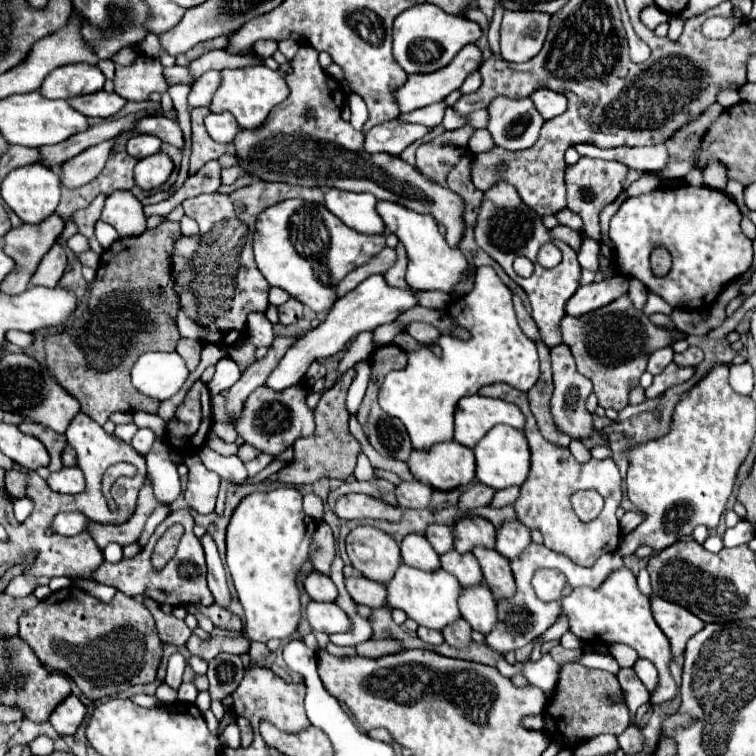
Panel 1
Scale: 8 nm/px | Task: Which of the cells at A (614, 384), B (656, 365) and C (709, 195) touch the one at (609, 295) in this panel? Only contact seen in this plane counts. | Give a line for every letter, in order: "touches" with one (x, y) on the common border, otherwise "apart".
A: touches (596, 308)
B: apart
C: touches (621, 275)

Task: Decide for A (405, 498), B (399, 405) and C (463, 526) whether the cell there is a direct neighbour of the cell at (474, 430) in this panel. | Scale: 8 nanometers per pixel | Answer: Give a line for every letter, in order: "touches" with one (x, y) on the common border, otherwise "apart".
A: apart
B: touches (455, 409)
C: apart

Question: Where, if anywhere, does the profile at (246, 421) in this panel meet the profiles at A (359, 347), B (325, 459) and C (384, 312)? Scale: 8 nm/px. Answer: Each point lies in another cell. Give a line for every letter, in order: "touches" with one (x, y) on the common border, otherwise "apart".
A: apart
B: touches (311, 433)
C: touches (282, 389)

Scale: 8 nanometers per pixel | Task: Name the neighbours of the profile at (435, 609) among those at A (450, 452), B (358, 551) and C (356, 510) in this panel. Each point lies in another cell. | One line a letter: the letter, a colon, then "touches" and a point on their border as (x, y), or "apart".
A: apart
B: touches (393, 575)
C: apart

